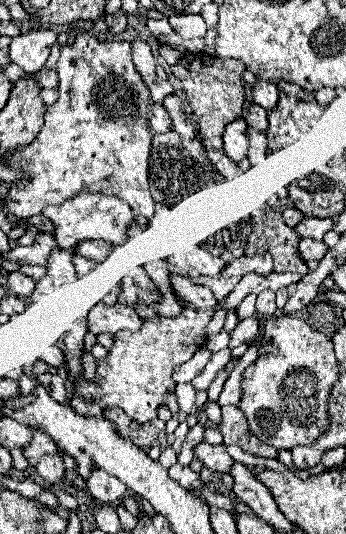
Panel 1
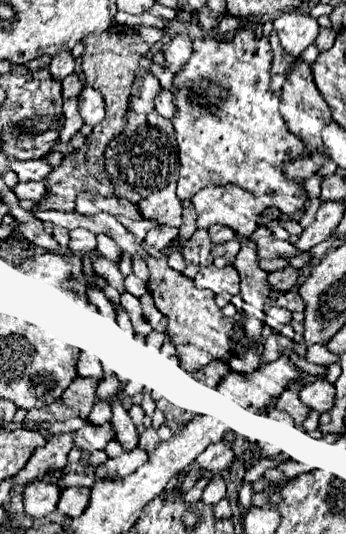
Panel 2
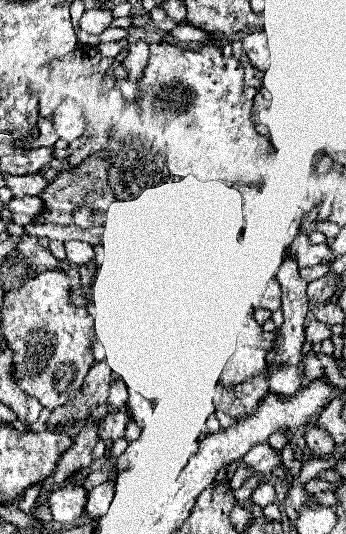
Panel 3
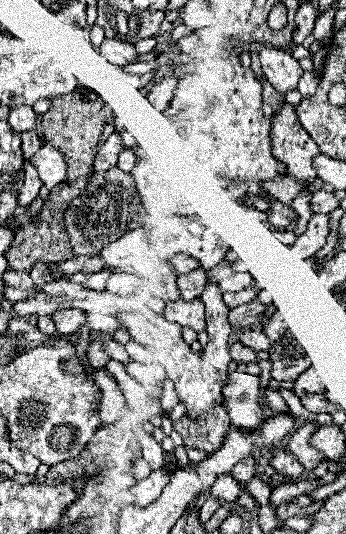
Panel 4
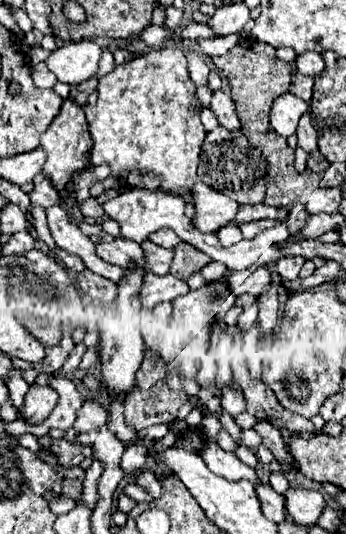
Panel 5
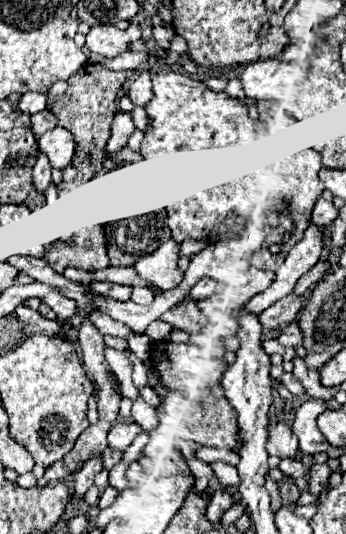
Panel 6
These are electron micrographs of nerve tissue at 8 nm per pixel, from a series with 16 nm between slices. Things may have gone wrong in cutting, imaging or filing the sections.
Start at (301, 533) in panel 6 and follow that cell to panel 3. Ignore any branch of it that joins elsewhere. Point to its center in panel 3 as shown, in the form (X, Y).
(314, 526)

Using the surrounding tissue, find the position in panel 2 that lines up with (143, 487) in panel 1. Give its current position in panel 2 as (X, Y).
(177, 464)

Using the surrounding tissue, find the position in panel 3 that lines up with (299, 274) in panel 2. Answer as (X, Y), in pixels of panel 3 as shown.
(338, 280)

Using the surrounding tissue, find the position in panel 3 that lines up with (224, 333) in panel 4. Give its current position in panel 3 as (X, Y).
(301, 313)

